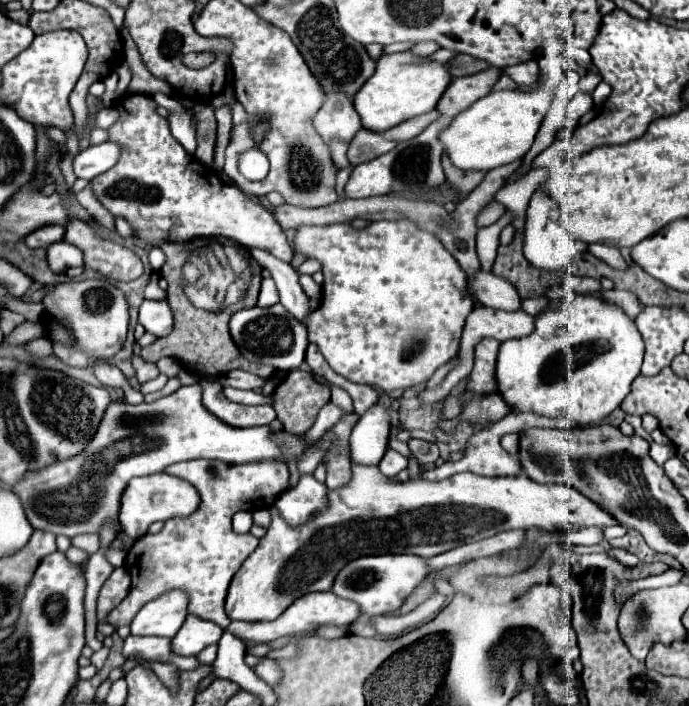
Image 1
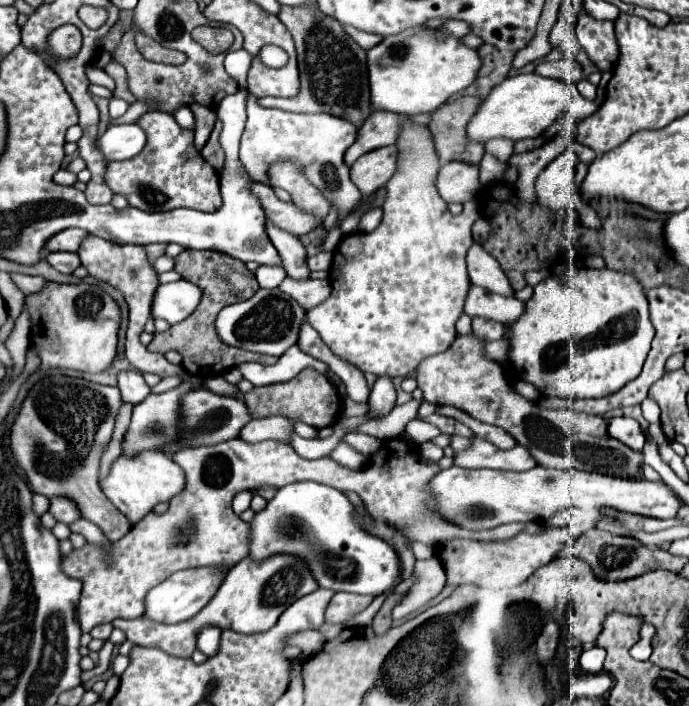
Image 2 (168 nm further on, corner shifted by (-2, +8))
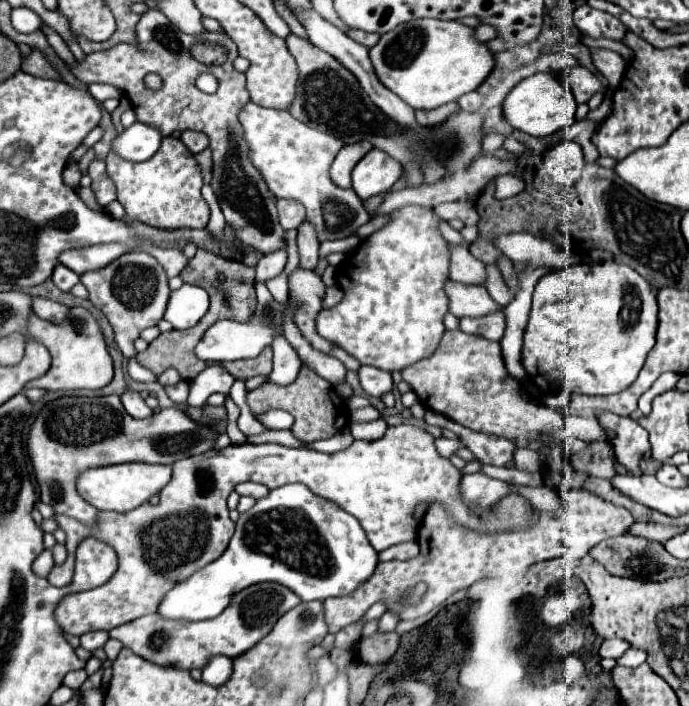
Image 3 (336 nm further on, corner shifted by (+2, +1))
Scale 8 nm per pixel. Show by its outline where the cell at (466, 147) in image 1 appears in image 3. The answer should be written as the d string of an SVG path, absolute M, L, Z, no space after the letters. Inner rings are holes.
M536 73L532 77L526 77L504 99L504 121L512 129L524 131L532 137L548 137L550 133L572 125L576 119L574 115L576 101L568 85L560 81L560 73Z

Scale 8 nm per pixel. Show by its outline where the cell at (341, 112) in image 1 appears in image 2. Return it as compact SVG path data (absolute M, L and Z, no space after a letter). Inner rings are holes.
M252 94L246 98L246 112L248 120L240 140L240 160L244 162L244 168L252 180L270 184L270 166L286 160L300 168L308 182L312 182L324 194L324 198L328 198L330 206L338 210L340 220L344 220L360 204L362 194L352 184L348 166L344 164L344 152L348 146L352 146L358 132L348 120L334 118L330 114L298 114L278 108L264 108Z

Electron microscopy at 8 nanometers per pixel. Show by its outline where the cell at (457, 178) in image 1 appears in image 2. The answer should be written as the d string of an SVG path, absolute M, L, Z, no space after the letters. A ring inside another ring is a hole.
M462 96L432 112L428 128L432 130L436 152L442 162L460 160L478 164L484 154L484 144L468 142L466 124L470 122L482 98Z

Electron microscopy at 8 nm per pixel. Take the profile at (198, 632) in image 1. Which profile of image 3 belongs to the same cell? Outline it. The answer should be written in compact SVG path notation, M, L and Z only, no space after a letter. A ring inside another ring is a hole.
M214 655L202 669L202 679L210 685L222 685L232 673L232 661L222 655Z

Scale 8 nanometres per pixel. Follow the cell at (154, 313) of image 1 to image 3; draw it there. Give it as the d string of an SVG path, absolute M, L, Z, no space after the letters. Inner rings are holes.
M182 285L178 291L170 293L164 319L172 323L174 329L188 329L196 325L208 311L208 293L196 285Z

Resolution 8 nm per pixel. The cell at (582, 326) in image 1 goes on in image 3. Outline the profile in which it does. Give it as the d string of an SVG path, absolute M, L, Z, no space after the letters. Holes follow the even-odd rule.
M604 261L604 263L594 263L594 265L572 265L572 267L566 267L566 269L560 269L560 271L550 271L544 277L540 277L540 281L536 283L536 289L534 289L530 321L528 321L528 327L524 331L522 365L524 365L526 373L538 373L534 381L542 391L552 391L556 387L556 389L562 389L562 391L568 391L568 393L582 393L582 395L620 393L620 391L628 389L636 381L636 377L638 377L638 373L640 373L640 369L642 369L642 365L646 361L648 351L654 347L656 321L658 321L656 313L658 313L658 309L656 309L656 291L652 291L652 287L634 269L628 269L628 265Z

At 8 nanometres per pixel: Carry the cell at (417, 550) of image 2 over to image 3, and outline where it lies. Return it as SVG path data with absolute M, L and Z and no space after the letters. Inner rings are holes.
M410 541L410 543L400 543L400 545L394 545L394 547L388 547L378 557L380 557L380 561L392 561L392 559L408 561L408 559L414 559L418 555L418 551L420 551L418 543Z

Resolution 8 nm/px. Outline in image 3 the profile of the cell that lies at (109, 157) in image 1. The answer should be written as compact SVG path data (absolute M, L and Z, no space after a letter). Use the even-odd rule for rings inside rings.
M134 123L112 141L112 153L120 155L126 161L146 161L160 147L160 131L144 123Z

